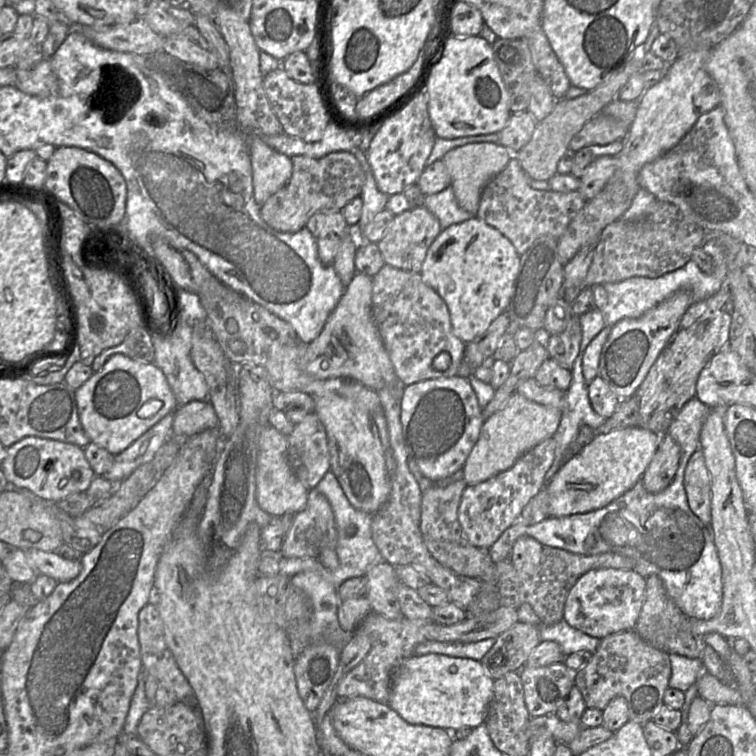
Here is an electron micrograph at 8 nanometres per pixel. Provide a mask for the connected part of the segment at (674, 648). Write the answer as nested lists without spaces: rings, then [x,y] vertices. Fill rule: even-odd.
[[[658,575],[646,577],[645,598],[638,616],[635,632],[654,648],[701,659],[701,642],[689,629],[689,617],[668,596],[664,583]]]

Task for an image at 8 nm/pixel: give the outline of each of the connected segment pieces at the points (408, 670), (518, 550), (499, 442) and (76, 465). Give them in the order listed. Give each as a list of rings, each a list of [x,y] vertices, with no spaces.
[[[413,654],[402,660],[393,672],[388,705],[410,724],[443,728],[453,733],[462,727],[485,724],[493,685],[493,678],[479,660]]]
[[[531,536],[518,537],[511,550],[510,561],[522,578],[533,576],[539,569],[542,545]]]
[[[515,392],[504,408],[484,421],[478,440],[462,468],[466,484],[479,484],[510,468],[527,451],[553,437],[561,417],[559,409],[541,405]]]
[[[28,436],[7,448],[1,470],[10,486],[29,490],[42,499],[58,502],[66,497],[86,492],[96,476],[88,463],[84,449],[65,442]]]

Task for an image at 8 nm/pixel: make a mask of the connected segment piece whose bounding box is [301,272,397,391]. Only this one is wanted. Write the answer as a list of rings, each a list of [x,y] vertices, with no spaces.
[[[356,272],[350,283],[345,287],[341,299],[329,315],[320,334],[309,344],[303,344],[301,368],[317,379],[350,378],[374,391],[382,389],[397,377],[373,318],[372,277]]]

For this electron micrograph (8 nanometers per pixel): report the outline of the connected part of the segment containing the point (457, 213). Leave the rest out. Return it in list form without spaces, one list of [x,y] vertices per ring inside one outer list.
[[[451,186],[439,193],[426,195],[424,206],[438,218],[442,230],[475,217],[459,206]]]

